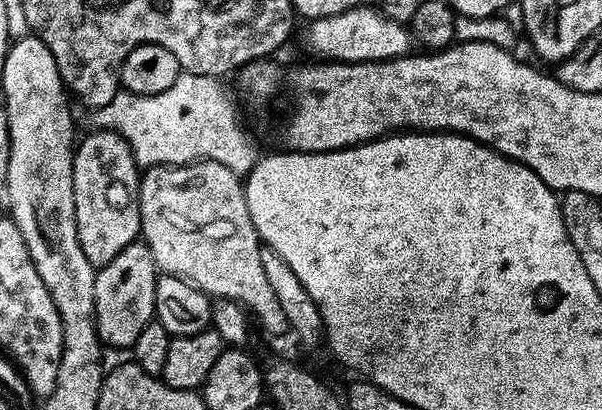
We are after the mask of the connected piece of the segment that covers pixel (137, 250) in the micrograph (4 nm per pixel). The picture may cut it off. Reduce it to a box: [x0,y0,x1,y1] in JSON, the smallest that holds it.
[94,242,160,348]

